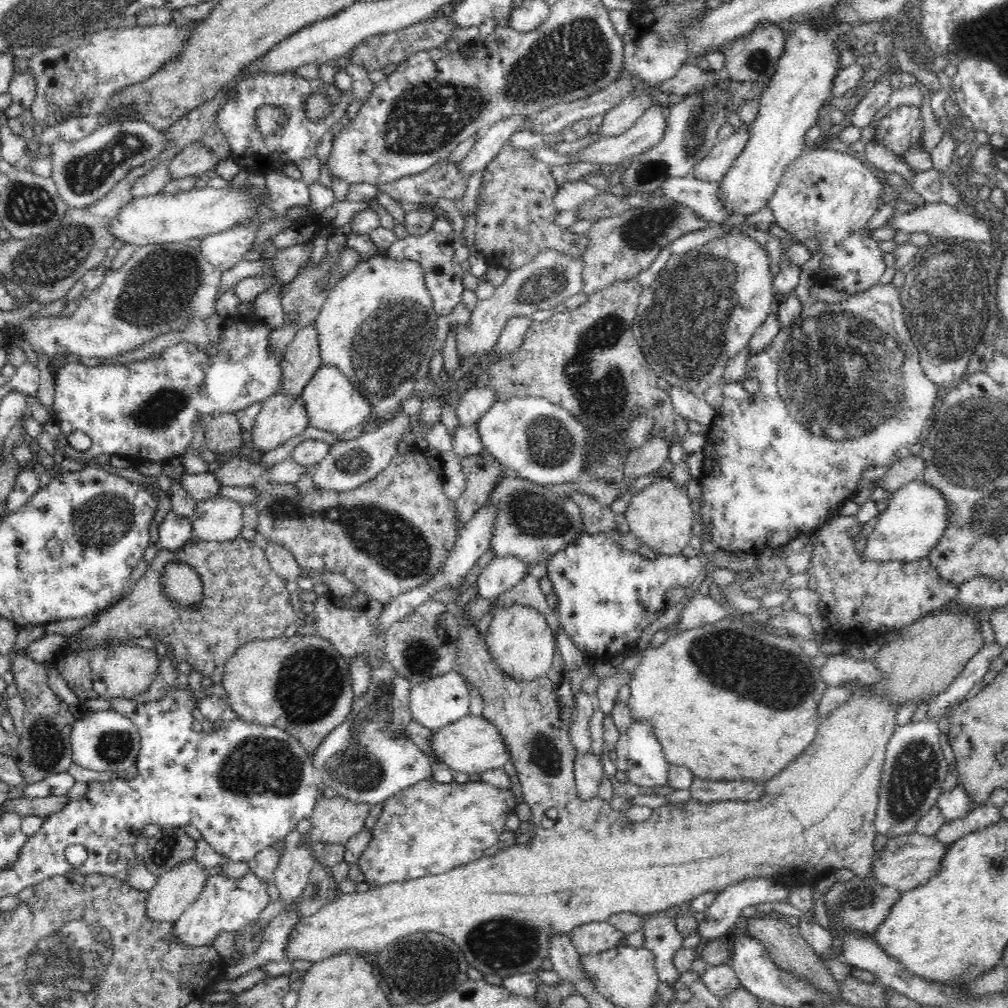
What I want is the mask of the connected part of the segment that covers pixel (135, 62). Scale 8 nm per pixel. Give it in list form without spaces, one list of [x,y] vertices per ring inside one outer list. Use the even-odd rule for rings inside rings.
[[[195,21],[191,26],[179,27],[176,23],[136,25],[134,27],[120,26],[118,28],[107,28],[100,32],[87,34],[71,41],[65,42],[62,46],[46,47],[43,51],[35,54],[32,58],[26,59],[27,71],[36,80],[36,96],[30,105],[30,112],[34,120],[43,122],[46,125],[60,124],[63,120],[74,117],[91,117],[104,112],[107,104],[113,99],[112,95],[117,94],[128,85],[150,78],[159,68],[162,68],[168,61],[175,59],[183,53],[187,38],[195,27]]]

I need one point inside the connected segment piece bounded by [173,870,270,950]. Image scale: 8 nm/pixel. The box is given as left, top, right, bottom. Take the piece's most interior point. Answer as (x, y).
(226, 904)

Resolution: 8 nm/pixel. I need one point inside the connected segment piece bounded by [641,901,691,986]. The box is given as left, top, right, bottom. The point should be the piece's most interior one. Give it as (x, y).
(661, 936)

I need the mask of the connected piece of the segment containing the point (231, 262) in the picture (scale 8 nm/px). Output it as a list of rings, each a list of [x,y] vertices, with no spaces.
[[[240,224],[222,233],[202,238],[199,250],[206,261],[226,272],[240,263],[253,248],[257,232],[258,228],[253,224]]]

